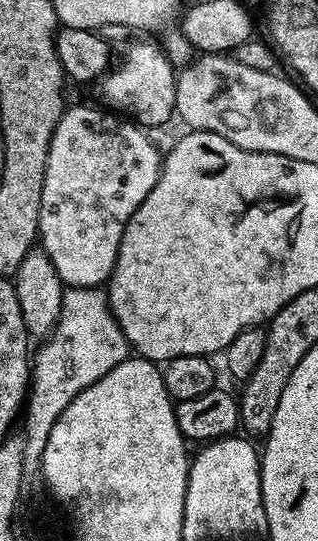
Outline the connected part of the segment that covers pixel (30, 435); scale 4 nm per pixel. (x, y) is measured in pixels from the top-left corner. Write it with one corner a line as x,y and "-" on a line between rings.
92,286
68,287
56,328
32,355
31,393
23,412
24,461
43,456
43,448
47,448
47,436
51,436
51,428
55,428
55,420
59,420
63,408
67,408
83,388
95,384
95,380
107,376
111,368
130,357
130,344
111,312
108,297
101,295
100,298
97,294
100,293

